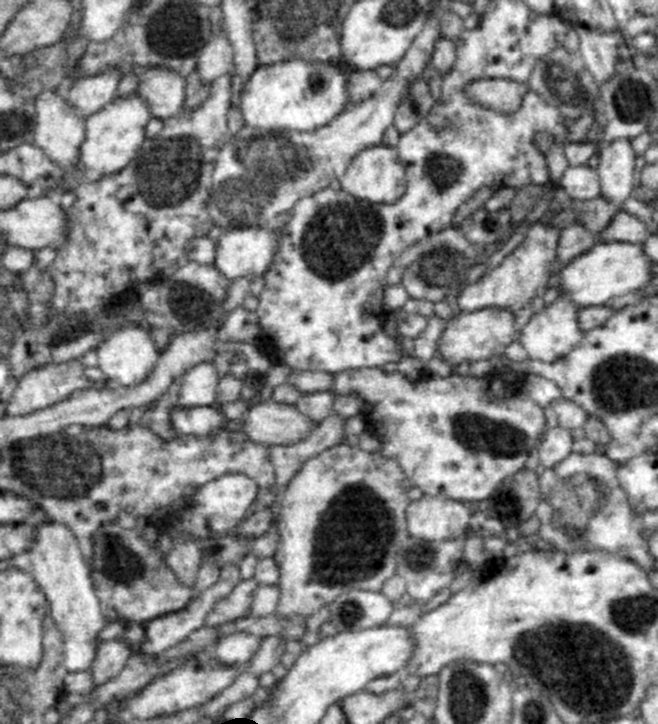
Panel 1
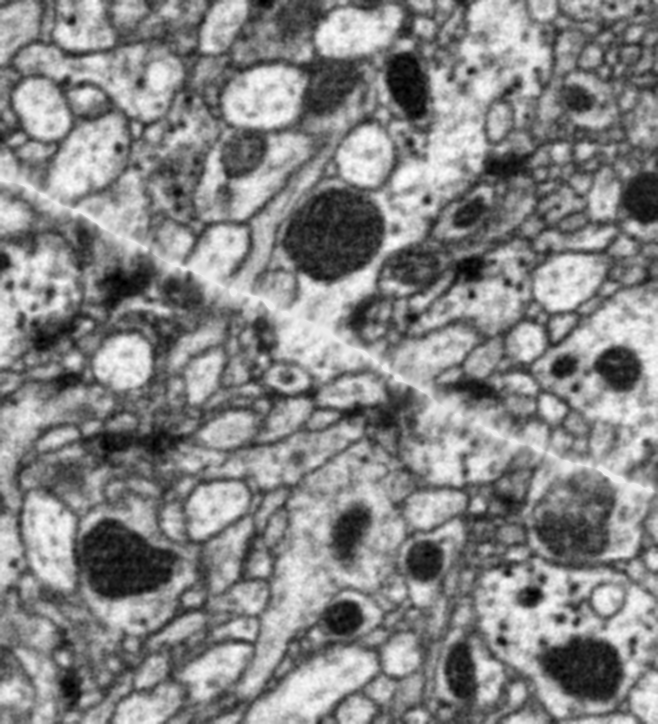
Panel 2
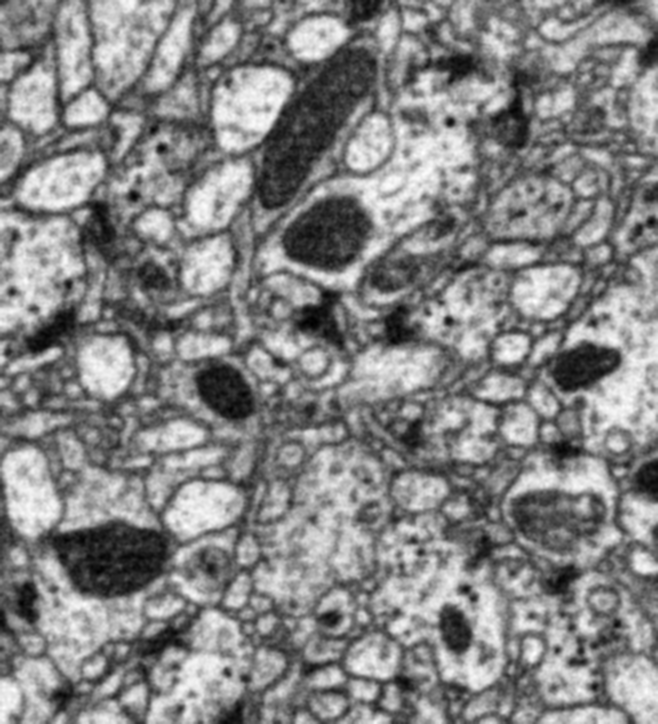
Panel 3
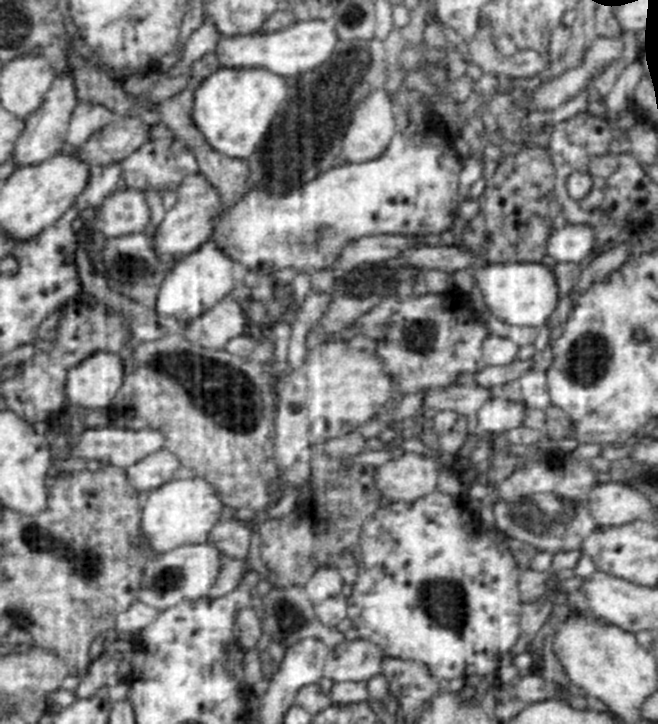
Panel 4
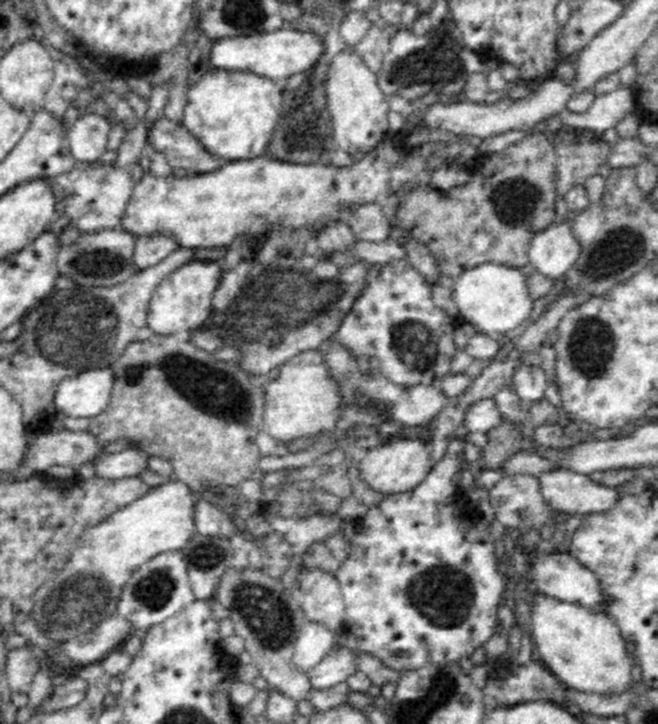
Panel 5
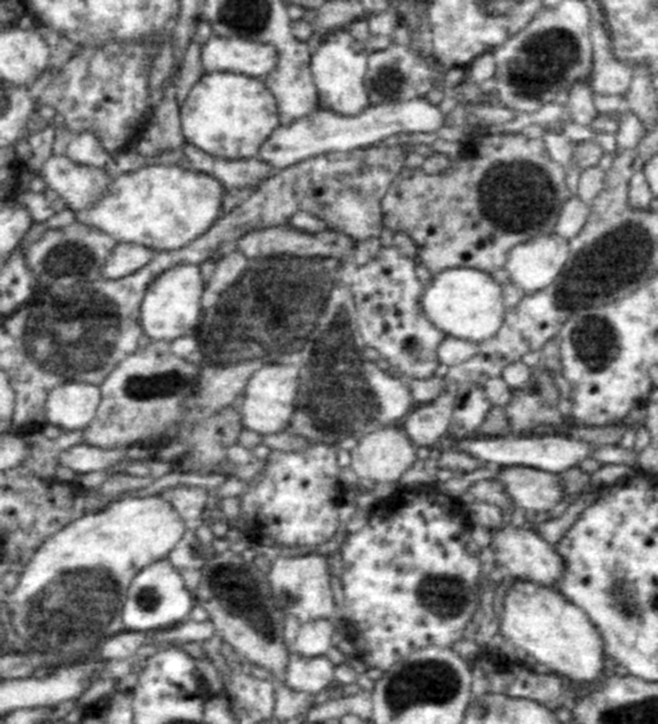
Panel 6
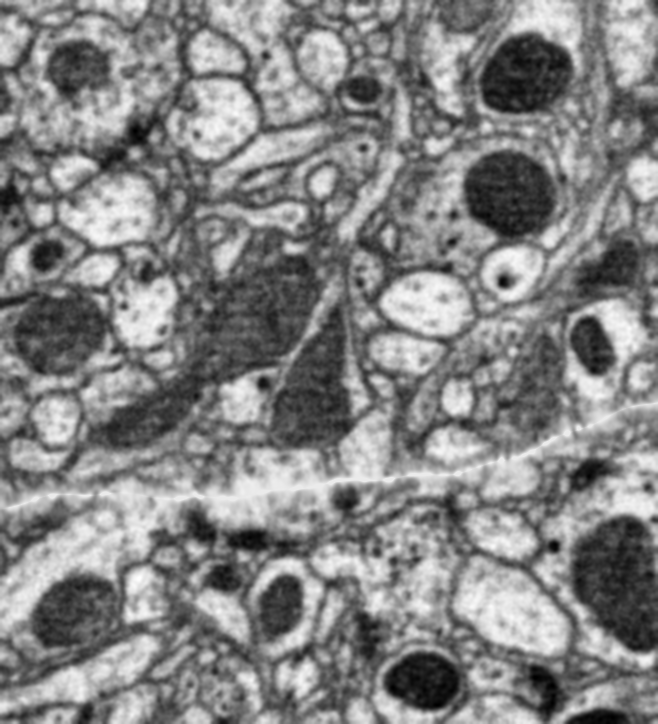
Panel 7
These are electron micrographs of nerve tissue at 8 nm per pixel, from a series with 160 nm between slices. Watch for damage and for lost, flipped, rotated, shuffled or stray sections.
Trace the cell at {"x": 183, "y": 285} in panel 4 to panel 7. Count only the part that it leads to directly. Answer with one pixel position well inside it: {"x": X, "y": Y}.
{"x": 140, "y": 317}

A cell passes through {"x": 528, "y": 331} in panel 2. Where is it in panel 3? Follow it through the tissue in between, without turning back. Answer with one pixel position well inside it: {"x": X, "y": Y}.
{"x": 509, "y": 349}

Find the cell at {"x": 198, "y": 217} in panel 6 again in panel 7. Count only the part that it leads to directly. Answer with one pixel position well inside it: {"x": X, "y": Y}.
{"x": 118, "y": 205}

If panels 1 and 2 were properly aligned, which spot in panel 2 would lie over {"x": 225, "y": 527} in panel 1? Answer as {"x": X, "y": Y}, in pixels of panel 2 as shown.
{"x": 229, "y": 529}

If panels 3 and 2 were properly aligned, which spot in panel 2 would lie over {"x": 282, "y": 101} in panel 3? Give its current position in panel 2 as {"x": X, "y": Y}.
{"x": 278, "y": 99}

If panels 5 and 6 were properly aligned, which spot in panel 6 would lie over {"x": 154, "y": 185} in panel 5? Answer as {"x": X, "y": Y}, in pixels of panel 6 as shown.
{"x": 154, "y": 185}

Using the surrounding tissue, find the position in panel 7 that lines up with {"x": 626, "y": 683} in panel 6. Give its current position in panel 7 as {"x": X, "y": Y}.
{"x": 632, "y": 682}

